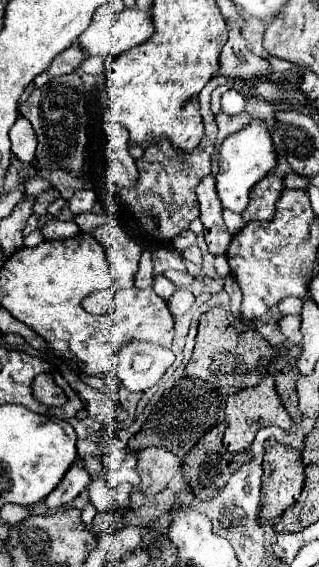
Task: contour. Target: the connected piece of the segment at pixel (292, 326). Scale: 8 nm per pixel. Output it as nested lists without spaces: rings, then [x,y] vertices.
[[[283,316],[281,318],[281,332],[283,332],[283,336],[289,340],[289,342],[293,342],[293,344],[301,344],[301,330],[299,330],[299,326],[301,326],[301,316]]]

